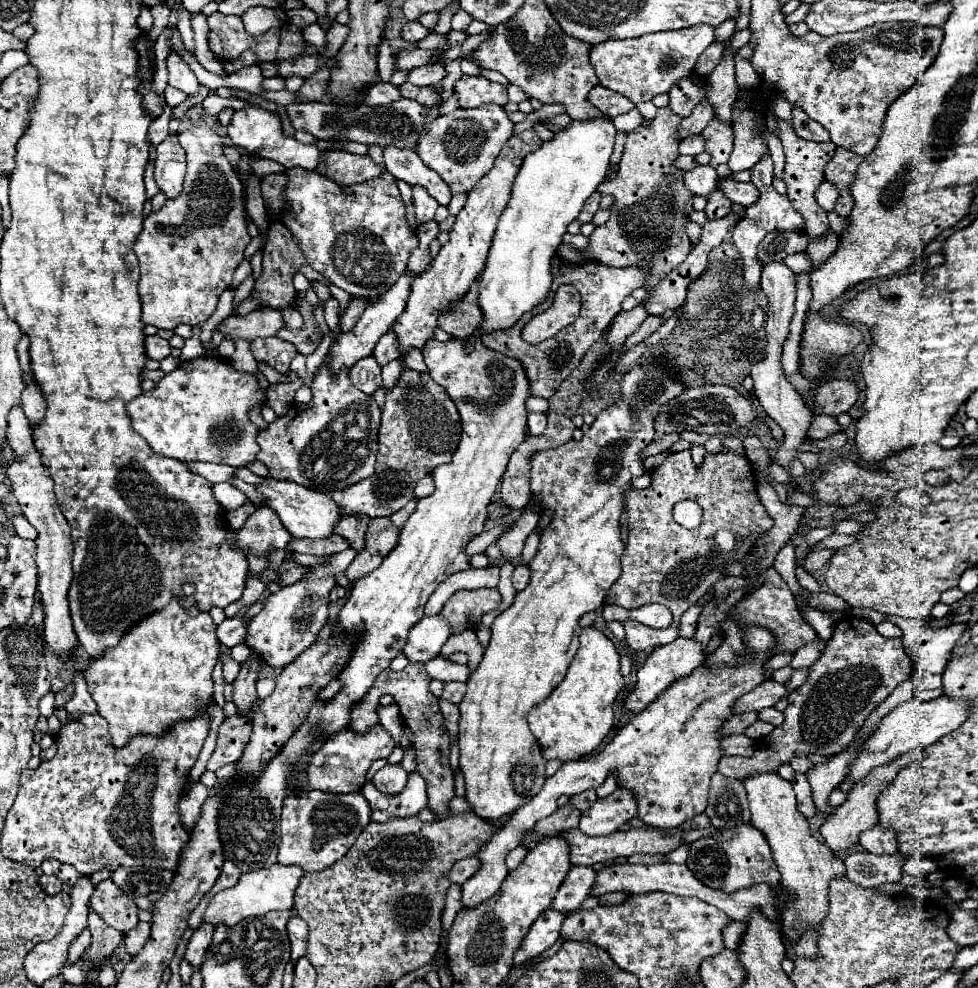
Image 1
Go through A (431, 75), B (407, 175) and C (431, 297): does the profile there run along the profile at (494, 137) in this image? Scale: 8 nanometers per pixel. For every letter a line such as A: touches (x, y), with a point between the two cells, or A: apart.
A: apart
B: touches (433, 170)
C: touches (493, 164)

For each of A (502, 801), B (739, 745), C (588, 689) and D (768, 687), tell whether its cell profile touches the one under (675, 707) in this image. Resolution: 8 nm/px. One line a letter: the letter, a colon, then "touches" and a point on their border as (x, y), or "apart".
A: touches (531, 797)
B: touches (721, 744)
C: touches (585, 755)
D: touches (747, 692)

